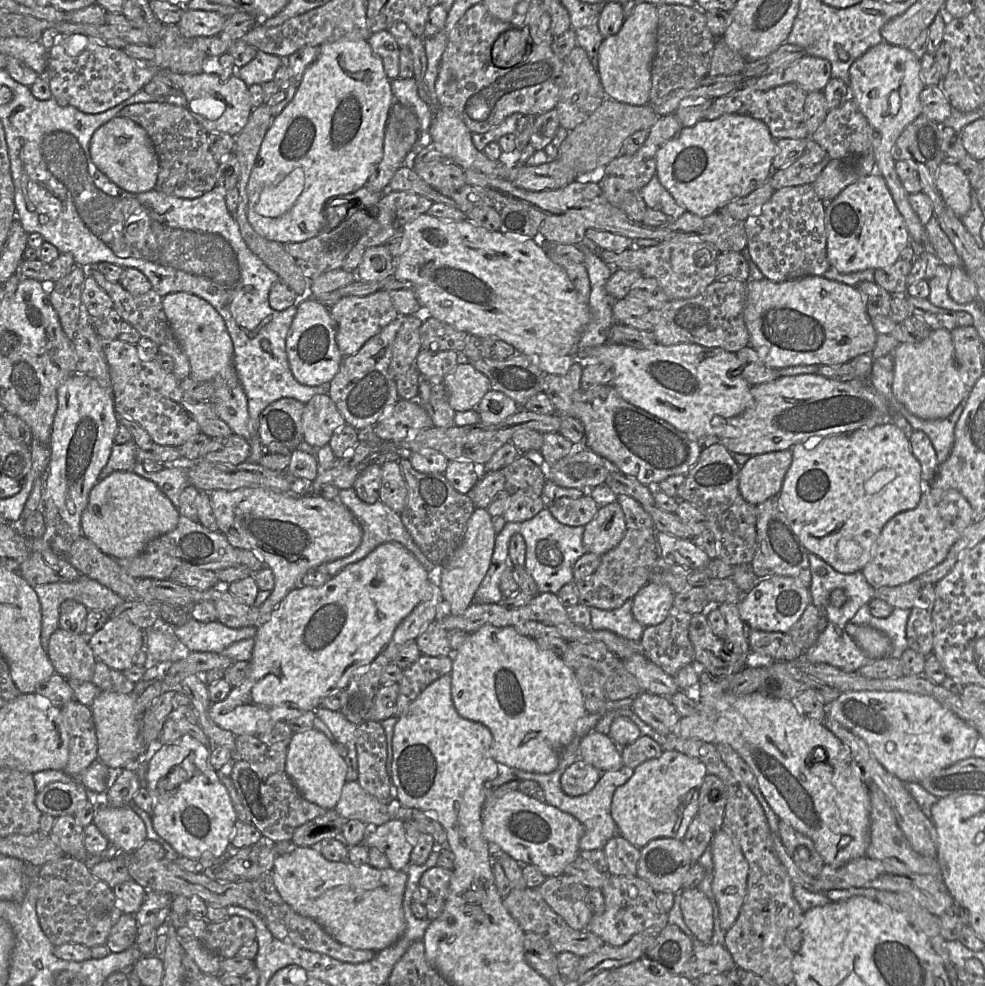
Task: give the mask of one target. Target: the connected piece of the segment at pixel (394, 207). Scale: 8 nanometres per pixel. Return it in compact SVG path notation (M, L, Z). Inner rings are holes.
M385 191L377 204L374 222L349 252L340 269L355 273L367 248L383 245L393 236L402 234L405 224L426 213L433 203L413 192Z

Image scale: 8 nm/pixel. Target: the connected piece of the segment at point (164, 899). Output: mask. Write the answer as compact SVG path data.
M146 892L146 897L135 914L138 928L147 924L160 928L171 910L172 900L173 896L167 892Z

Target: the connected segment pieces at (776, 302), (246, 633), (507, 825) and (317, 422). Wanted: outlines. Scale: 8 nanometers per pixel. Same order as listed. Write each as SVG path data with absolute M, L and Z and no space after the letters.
M807 275L783 282L774 282L767 278L749 280L744 319L749 332L749 345L757 352L764 365L772 369L843 364L859 355L871 354L877 338L859 289L824 276Z
M190 618L172 628L186 651L221 653L235 642L253 638L258 627L230 628L218 620L202 623Z
M518 790L509 791L504 794L502 797L497 799L492 807L485 807L485 802L482 809L482 831L483 836L486 841L495 847L497 850L502 851L510 855L514 860L519 862L522 865L533 865L538 868L538 870L543 873L547 878L553 876L559 876L563 874L565 867L572 863L577 856L581 853L579 848L579 841L584 833L583 825L571 814L561 811L560 809L549 805L546 802L540 802L539 800L534 799L531 796L528 796Z
M328 394L314 395L302 415L303 442L314 448L328 445L333 433L345 420Z

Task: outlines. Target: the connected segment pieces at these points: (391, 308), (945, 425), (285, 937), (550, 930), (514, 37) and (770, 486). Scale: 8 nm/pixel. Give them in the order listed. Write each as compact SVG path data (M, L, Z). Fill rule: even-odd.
M386 290L366 296L342 297L329 308L336 323L336 343L343 357L357 353L360 348L400 315Z
M896 398L889 399L892 410L898 411L904 418L910 421L914 430L923 431L930 438L936 451L939 464L949 457L954 444L955 425L959 420L967 398L963 399L955 411L948 417L936 420L925 420L909 412Z
M262 874L251 880L255 899L258 905L258 915L263 919L271 934L285 943L299 948L325 954L344 963L360 964L372 960L376 952L372 950L357 950L342 945L333 939L314 920L297 914L278 893L271 874Z
M512 888L504 899L504 905L521 929L544 936L556 953L571 952L580 958L594 952L604 944L604 941L589 930L572 929L545 902L537 888Z
M517 28L501 33L492 46L492 60L499 68L511 68L522 61L528 52L526 35Z
M791 450L750 456L739 472L738 489L742 498L757 506L778 495L791 463Z

